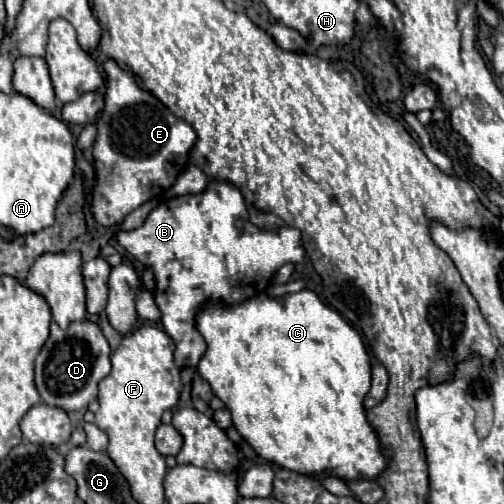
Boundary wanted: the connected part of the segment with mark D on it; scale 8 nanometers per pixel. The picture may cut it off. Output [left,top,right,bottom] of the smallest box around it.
[36,323,110,411]

